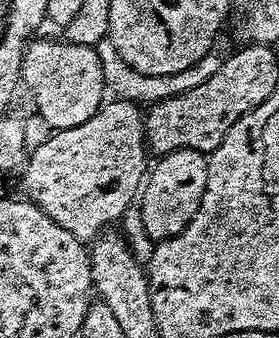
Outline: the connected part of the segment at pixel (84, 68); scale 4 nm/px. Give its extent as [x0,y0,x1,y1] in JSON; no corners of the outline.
[21,38,105,129]

